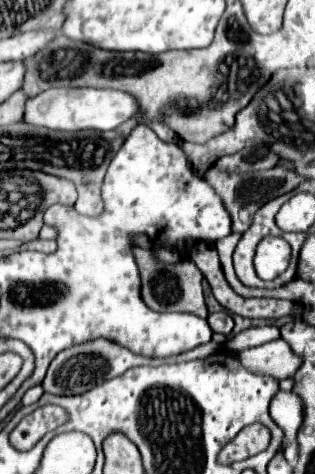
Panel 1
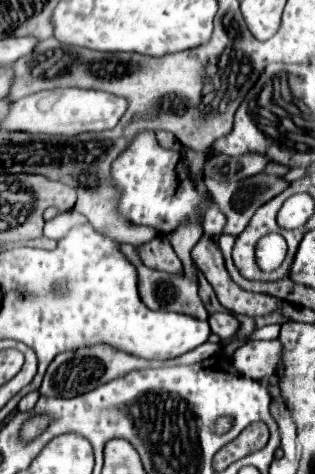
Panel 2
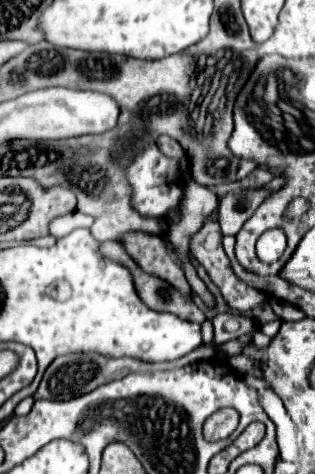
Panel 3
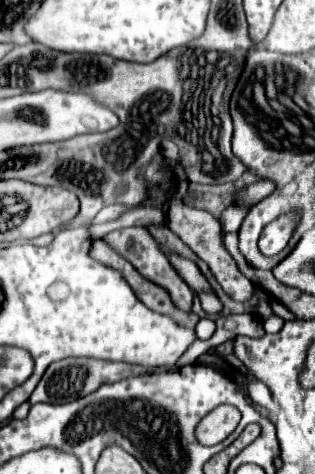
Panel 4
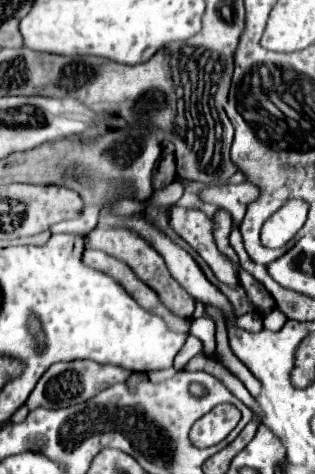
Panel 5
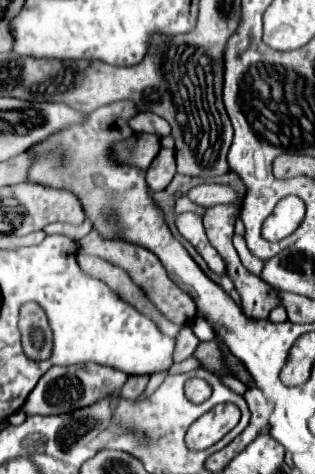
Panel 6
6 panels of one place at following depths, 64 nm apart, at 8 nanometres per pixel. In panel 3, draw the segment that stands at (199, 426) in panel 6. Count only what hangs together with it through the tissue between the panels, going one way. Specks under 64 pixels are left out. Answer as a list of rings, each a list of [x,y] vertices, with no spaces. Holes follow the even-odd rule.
[[[220,410],[214,412],[204,424],[204,438],[206,440],[222,440],[238,426],[238,414],[234,410]]]

